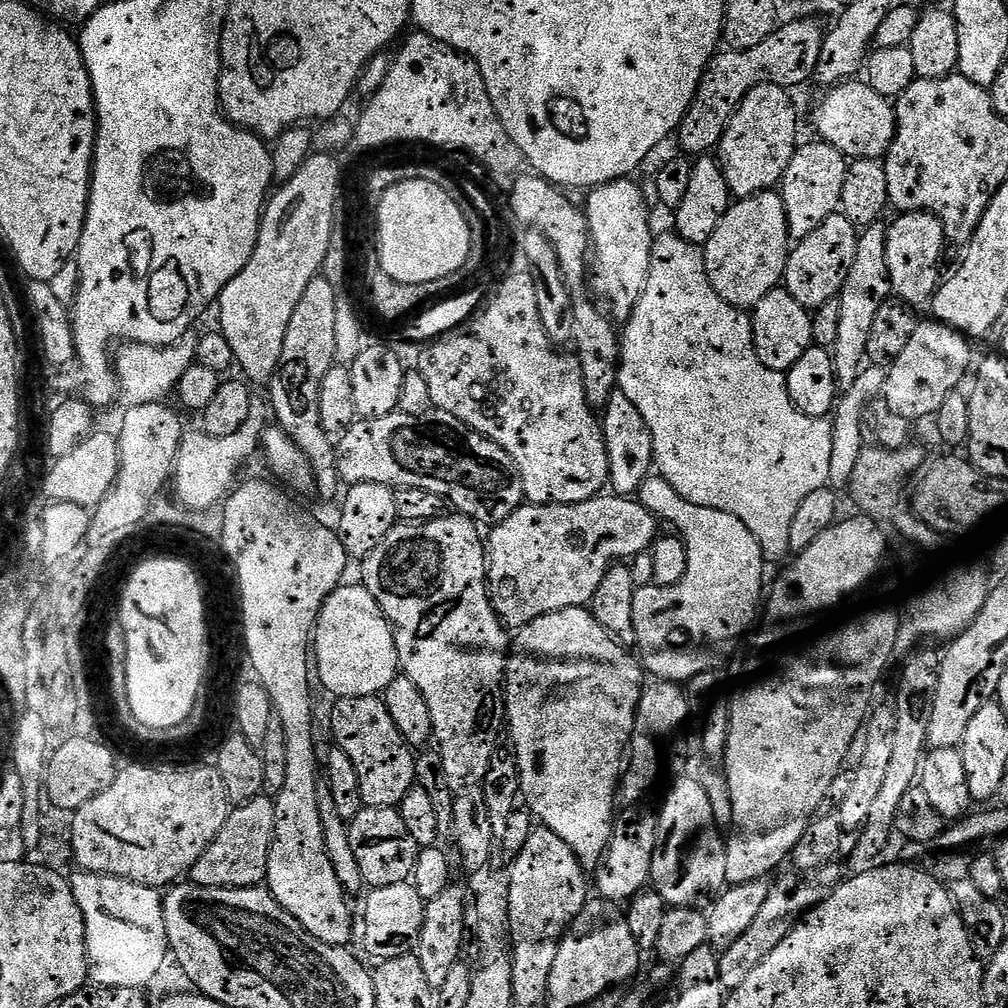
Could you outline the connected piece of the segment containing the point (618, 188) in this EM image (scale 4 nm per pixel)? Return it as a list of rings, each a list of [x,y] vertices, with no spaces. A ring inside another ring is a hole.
[[[632,178],[611,180],[609,184],[599,184],[587,193],[586,219],[590,248],[594,253],[590,264],[591,295],[616,322],[626,322],[632,317],[646,284],[652,257],[654,231],[648,221],[648,204],[644,201],[643,190],[634,181]]]

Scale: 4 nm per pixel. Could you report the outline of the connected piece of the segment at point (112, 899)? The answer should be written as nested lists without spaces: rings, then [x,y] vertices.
[[[80,870],[77,873],[70,883],[86,922],[91,983],[101,989],[147,989],[147,984],[163,970],[164,959],[170,956],[161,889],[113,876],[99,876],[97,872]]]

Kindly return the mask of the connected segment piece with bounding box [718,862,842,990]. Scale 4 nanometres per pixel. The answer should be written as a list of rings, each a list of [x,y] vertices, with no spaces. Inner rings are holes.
[[[833,862],[825,868],[815,869],[807,874],[791,870],[792,872],[786,873],[785,876],[777,875],[771,881],[772,889],[767,889],[764,902],[750,928],[742,934],[738,942],[719,953],[721,986],[725,990],[734,990],[742,986],[742,982],[746,982],[746,978],[750,978],[750,974],[758,970],[758,966],[762,966],[766,954],[771,954],[777,948],[778,942],[782,942],[782,938],[786,938],[786,934],[792,932],[801,917],[815,908],[837,884],[841,883],[842,875],[840,876],[838,865],[839,863]]]

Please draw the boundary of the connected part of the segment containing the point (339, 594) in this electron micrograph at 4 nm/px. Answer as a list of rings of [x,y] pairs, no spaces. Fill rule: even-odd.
[[[363,583],[347,584],[326,598],[316,620],[314,672],[319,687],[321,684],[332,698],[380,696],[400,672],[392,625],[384,617],[374,594],[370,594]]]

